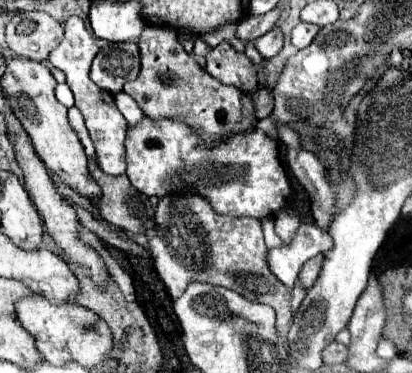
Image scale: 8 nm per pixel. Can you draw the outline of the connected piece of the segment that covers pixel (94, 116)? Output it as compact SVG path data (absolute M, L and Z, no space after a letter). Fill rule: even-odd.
M70 16L64 22L64 40L58 44L58 48L54 52L50 52L48 60L66 74L66 84L70 86L74 100L76 100L76 108L82 112L86 128L90 132L90 138L94 142L96 148L96 156L98 156L98 164L106 174L112 176L120 176L126 170L126 160L124 160L124 140L126 140L126 120L120 114L120 110L114 104L114 96L110 92L104 92L102 88L98 88L90 78L90 66L94 56L98 54L98 46L94 42L94 36L86 30L84 20L80 16Z

